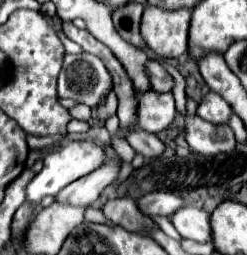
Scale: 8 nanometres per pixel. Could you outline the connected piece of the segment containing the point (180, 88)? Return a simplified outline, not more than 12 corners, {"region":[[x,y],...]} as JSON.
{"region":[[165,60],[160,64],[175,82],[173,96],[176,109],[185,114],[186,82],[181,74]]}

